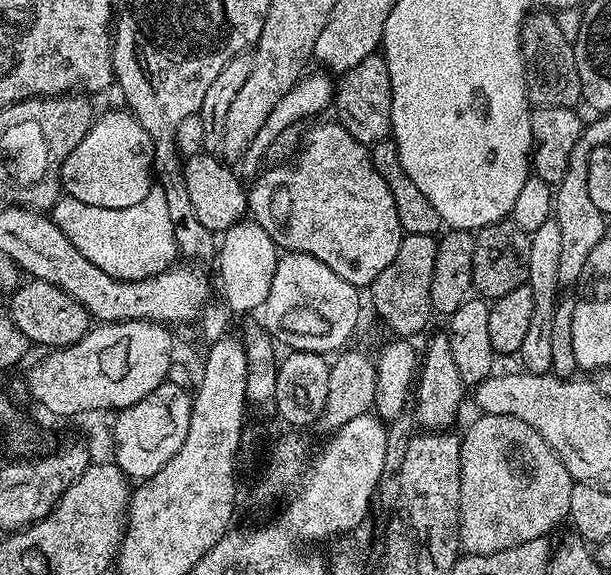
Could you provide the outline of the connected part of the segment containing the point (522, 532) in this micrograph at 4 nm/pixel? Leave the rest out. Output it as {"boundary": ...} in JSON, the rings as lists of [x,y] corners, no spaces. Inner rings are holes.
{"boundary":[[[481,414],[469,426],[469,431],[464,431],[461,439],[461,471],[459,472],[459,504],[457,505],[457,515],[459,516],[459,536],[461,537],[461,548],[465,554],[494,554],[500,550],[506,550],[519,544],[527,544],[527,540],[544,538],[552,535],[552,530],[562,521],[568,519],[571,508],[571,488],[574,486],[573,477],[567,472],[563,460],[559,460],[557,453],[523,420],[515,416],[499,416],[498,414]]]}

